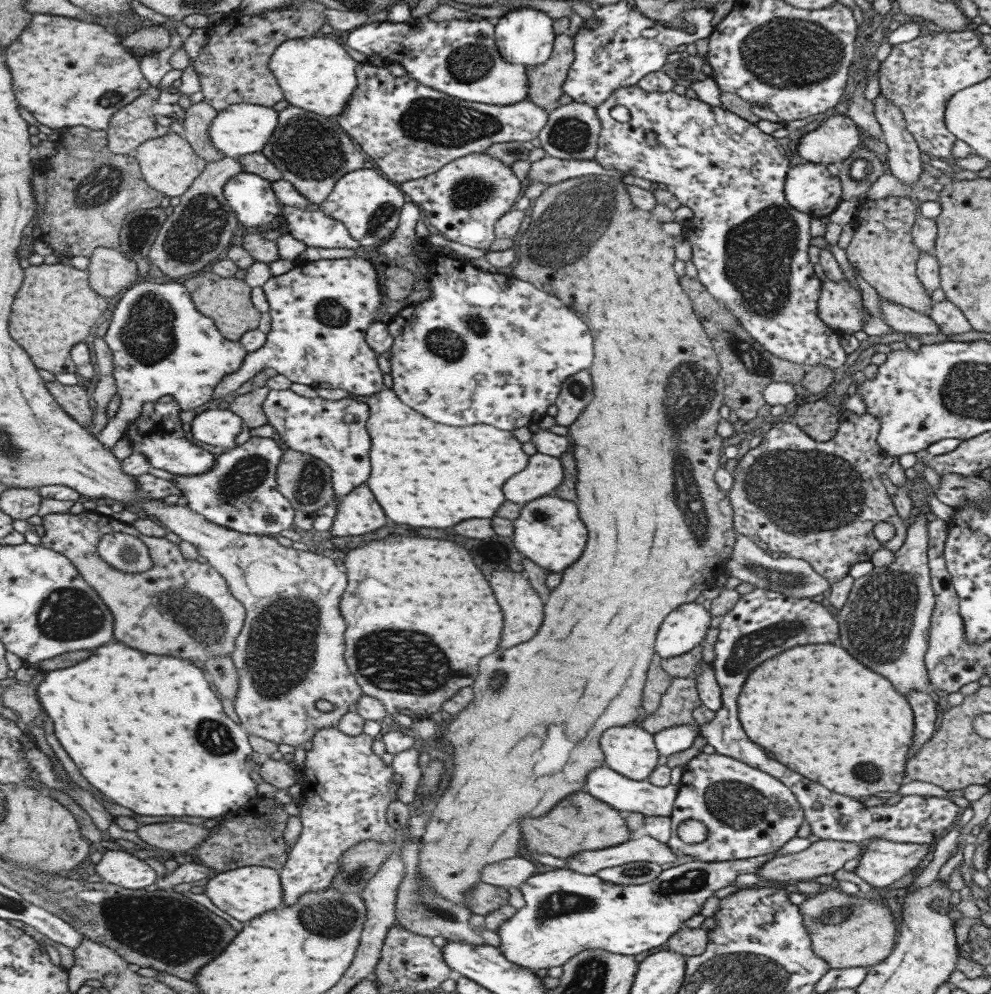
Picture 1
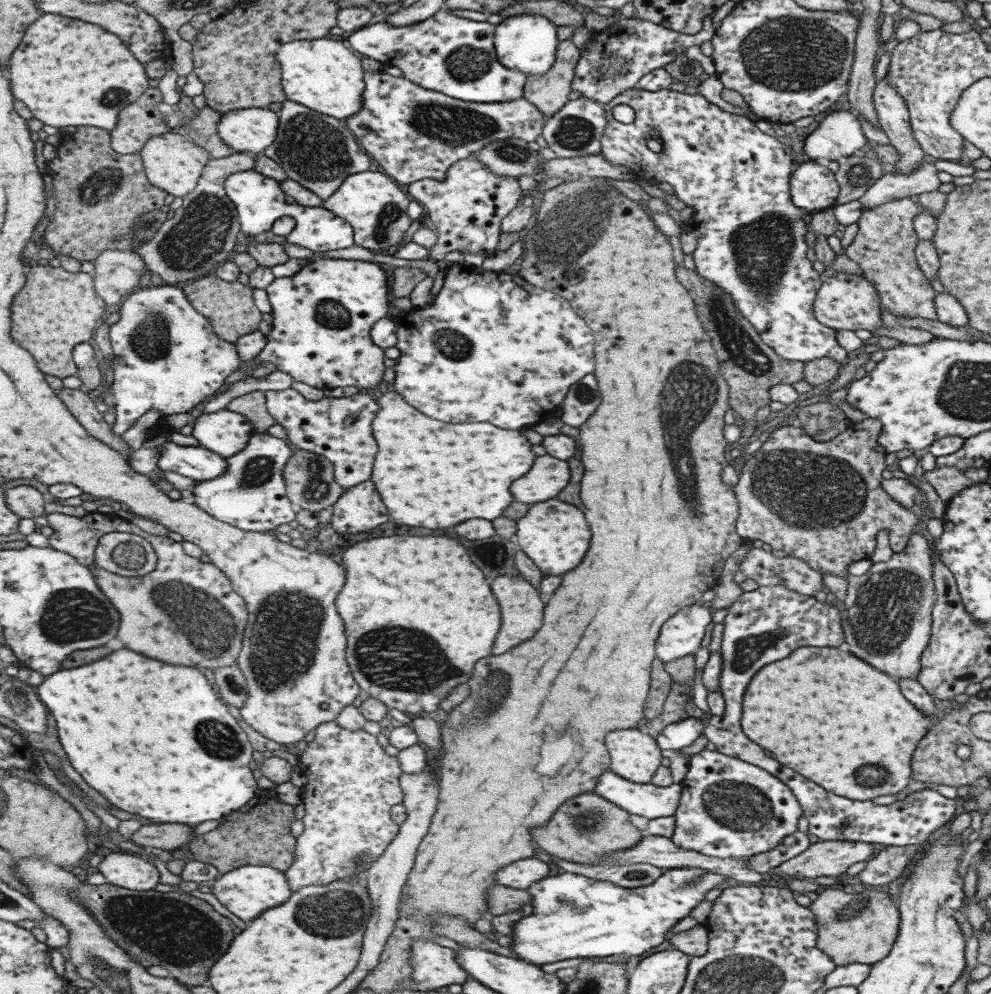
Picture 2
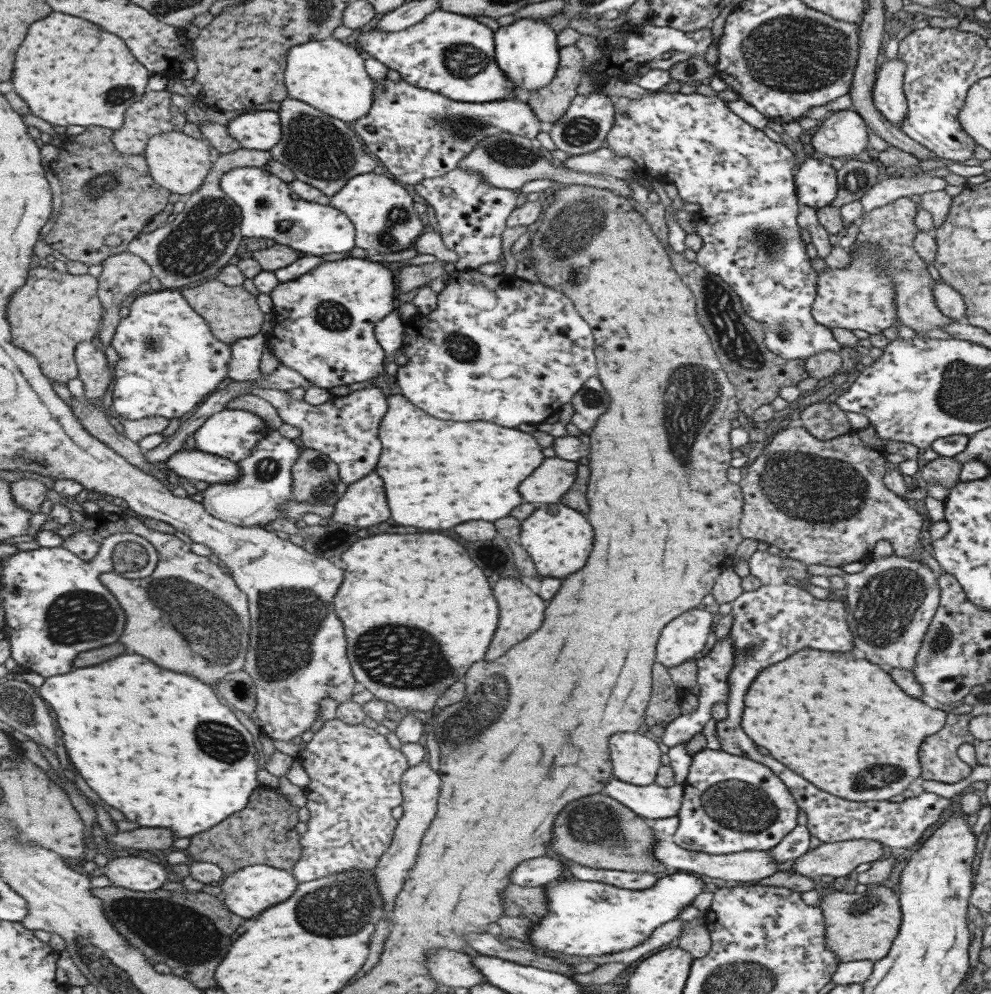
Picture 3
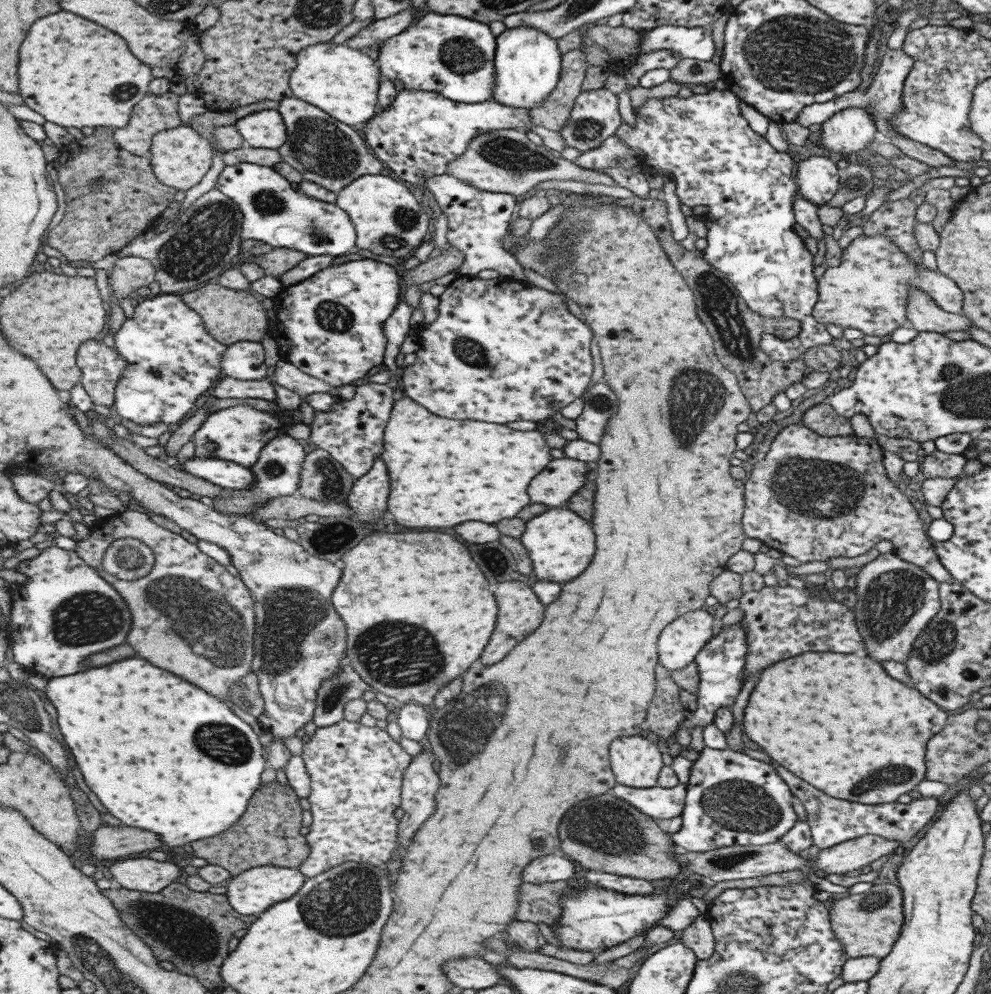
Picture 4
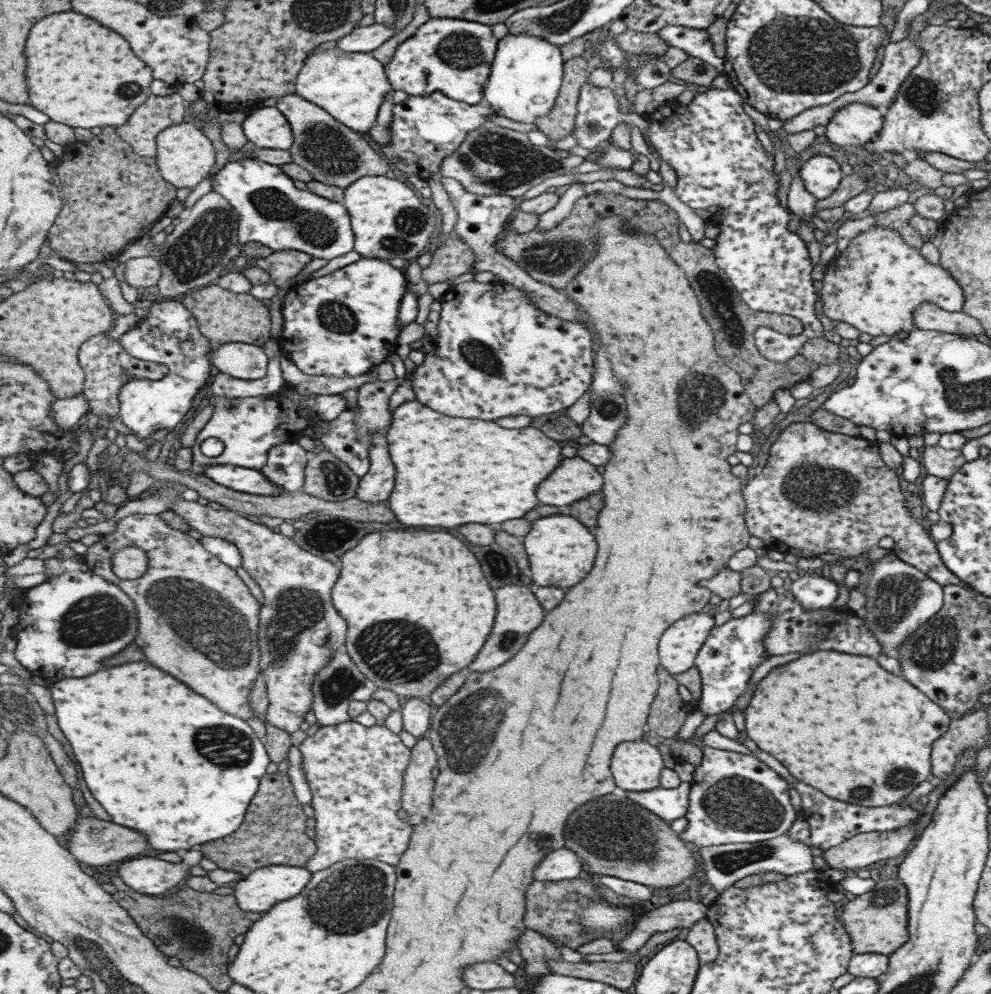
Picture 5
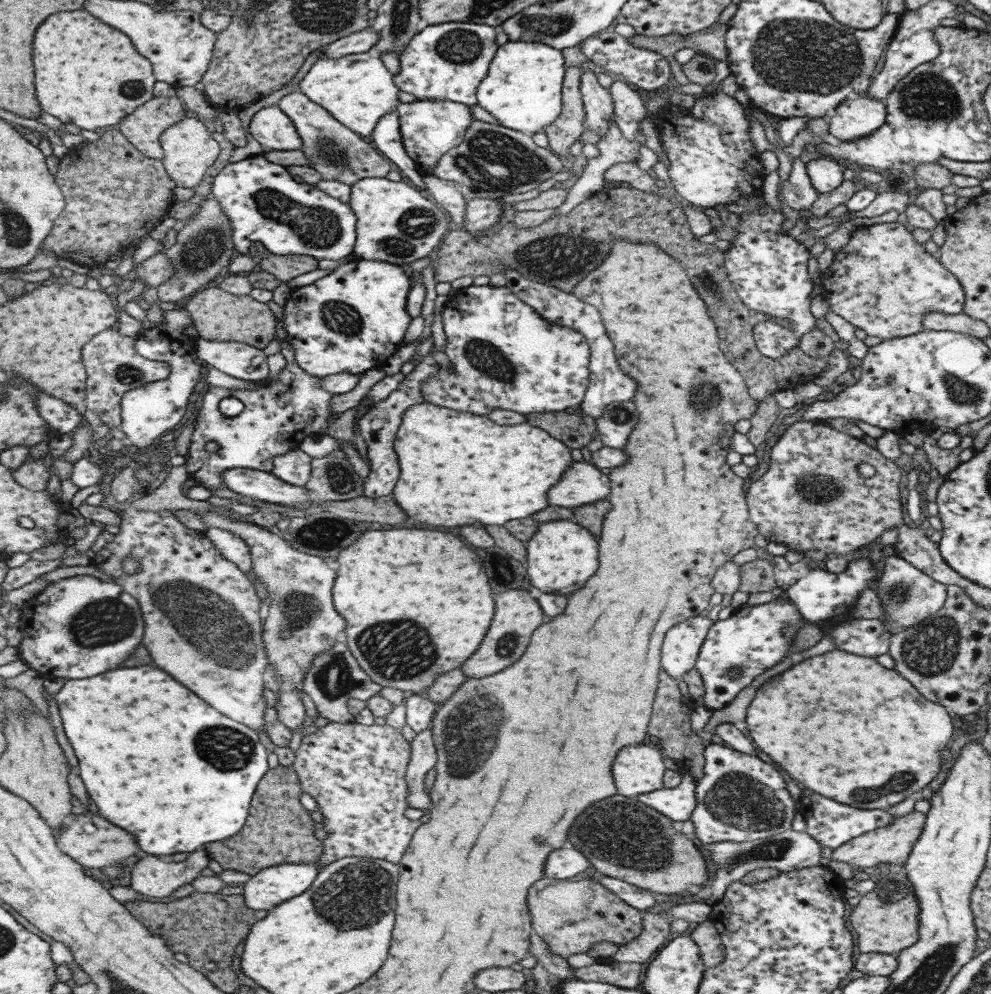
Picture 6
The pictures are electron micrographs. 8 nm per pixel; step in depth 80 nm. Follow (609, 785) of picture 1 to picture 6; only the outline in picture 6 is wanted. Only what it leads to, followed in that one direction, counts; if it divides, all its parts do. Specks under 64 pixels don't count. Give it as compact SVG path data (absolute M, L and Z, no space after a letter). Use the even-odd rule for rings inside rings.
M681 775L680 783L675 788L663 787L637 796L636 800L672 821L681 822L687 820L695 808L695 783L695 778Z

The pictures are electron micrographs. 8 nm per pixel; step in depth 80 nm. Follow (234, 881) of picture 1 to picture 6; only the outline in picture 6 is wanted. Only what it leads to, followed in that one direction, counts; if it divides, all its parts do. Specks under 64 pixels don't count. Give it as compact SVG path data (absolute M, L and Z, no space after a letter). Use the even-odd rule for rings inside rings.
M281 863L262 868L241 884L243 904L251 910L267 911L301 894L317 876L314 863Z

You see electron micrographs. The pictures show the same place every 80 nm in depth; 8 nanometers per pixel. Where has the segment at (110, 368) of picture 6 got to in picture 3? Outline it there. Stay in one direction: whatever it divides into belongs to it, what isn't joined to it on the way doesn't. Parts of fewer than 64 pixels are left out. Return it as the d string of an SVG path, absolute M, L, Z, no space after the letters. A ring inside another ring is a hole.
M93 342L81 343L76 348L76 361L80 368L80 379L84 382L86 398L99 403L111 384L115 374L109 370L109 362L103 349Z

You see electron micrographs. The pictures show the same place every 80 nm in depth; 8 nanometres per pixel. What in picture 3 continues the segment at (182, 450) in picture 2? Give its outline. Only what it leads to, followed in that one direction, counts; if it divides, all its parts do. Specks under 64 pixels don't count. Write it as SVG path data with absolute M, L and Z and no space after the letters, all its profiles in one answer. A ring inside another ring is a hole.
M181 448L162 466L177 477L203 481L210 484L225 484L239 476L236 463L205 452L200 449Z

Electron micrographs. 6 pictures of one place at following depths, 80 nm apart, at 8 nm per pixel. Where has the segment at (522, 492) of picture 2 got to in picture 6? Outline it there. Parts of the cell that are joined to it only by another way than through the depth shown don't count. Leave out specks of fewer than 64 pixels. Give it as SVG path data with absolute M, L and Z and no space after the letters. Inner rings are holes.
M586 461L571 462L561 480L547 490L547 502L553 506L573 508L607 498L609 480L599 469Z

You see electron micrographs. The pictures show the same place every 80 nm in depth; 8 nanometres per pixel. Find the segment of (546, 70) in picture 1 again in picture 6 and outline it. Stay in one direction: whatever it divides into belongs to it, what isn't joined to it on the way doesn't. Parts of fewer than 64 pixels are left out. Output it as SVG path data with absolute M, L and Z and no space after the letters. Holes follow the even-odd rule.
M583 64L571 65L564 69L560 90L560 113L553 122L542 128L548 140L547 148L557 155L569 154L569 146L583 131L584 110L580 95L582 72Z

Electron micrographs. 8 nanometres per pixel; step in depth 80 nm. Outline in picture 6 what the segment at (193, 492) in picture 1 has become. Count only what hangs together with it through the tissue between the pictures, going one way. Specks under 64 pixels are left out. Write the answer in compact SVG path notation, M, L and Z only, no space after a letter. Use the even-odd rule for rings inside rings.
M297 446L291 452L274 456L270 473L291 486L303 487L310 475L311 458L301 451Z

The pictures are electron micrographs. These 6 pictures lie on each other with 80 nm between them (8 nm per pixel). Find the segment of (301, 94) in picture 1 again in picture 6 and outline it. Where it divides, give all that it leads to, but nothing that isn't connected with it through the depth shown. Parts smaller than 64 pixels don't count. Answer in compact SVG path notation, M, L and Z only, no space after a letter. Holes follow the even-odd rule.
M371 51L316 59L297 86L303 96L324 108L338 123L364 139L369 138L379 117L393 112L399 104L399 89L393 84L392 74L383 67L379 56Z

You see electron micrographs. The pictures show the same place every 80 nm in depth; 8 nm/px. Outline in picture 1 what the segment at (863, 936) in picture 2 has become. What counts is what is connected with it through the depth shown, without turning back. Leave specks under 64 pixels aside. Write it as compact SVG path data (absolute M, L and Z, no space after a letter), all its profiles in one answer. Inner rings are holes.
M827 890L806 896L798 905L812 951L820 956L830 969L870 967L881 962L895 944L893 915L887 910L884 896L871 901L860 894L847 895Z

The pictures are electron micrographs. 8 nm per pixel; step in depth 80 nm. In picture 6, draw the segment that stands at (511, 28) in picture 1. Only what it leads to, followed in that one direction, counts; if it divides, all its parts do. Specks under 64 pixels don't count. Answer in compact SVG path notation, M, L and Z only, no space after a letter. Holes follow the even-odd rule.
M507 40L496 48L486 75L477 85L476 104L505 128L530 136L542 132L542 128L560 113L564 69L560 50L537 41Z

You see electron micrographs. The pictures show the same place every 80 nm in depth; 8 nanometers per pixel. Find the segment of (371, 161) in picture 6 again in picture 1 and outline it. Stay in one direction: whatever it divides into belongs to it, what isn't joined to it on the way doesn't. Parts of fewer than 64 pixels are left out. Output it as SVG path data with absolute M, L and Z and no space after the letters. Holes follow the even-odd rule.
M291 104L278 112L277 126L260 151L267 160L272 161L280 172L280 180L289 182L291 187L295 187L295 191L299 191L299 195L303 195L305 200L309 200L309 204L317 206L331 193L335 181L341 179L341 176L345 176L346 172L363 168L363 161L367 159L359 146L337 124L336 117L325 117L307 112Z

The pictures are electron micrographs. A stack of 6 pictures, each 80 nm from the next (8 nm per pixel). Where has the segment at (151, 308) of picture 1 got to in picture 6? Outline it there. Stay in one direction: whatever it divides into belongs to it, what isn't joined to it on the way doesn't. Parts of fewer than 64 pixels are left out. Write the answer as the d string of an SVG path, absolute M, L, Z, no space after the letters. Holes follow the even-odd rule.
M163 310L161 316L161 324L155 324L134 337L135 348L147 360L165 363L169 367L169 374L163 380L147 383L126 392L122 400L121 430L128 438L126 443L140 449L155 442L155 436L163 434L167 428L173 428L183 418L183 412L187 410L189 392L201 376L201 364L195 362L197 358L193 352L193 338L183 334L183 328L192 324L188 313L185 310Z

